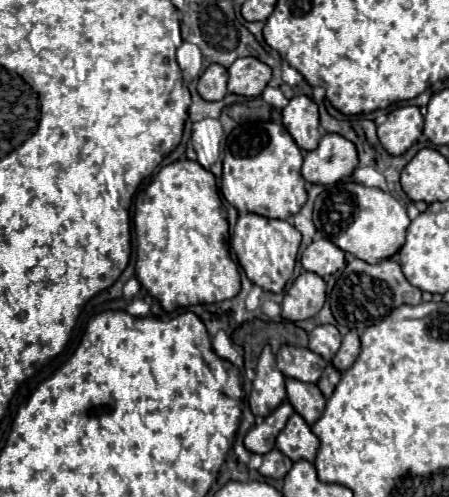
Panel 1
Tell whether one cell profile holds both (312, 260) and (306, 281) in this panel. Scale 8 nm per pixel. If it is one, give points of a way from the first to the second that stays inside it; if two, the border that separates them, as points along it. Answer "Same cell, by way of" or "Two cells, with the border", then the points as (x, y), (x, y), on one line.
Two cells, with the border (301, 270), (316, 272), (319, 276), (321, 276), (321, 278), (324, 278), (326, 280)

